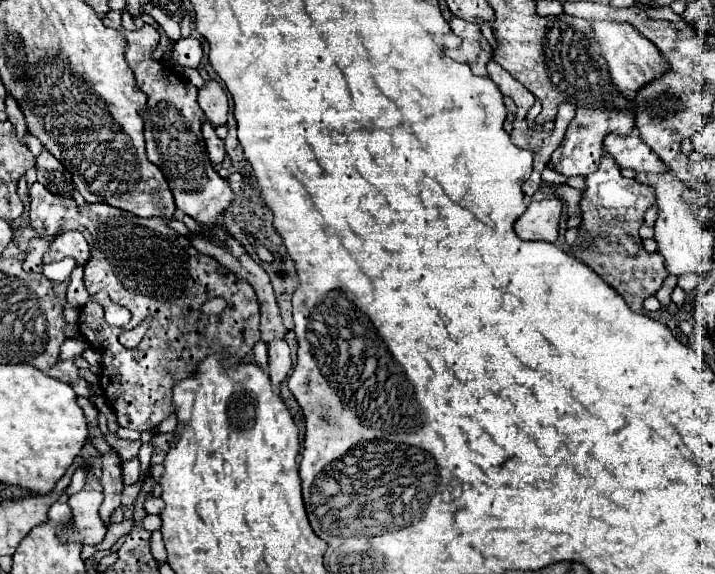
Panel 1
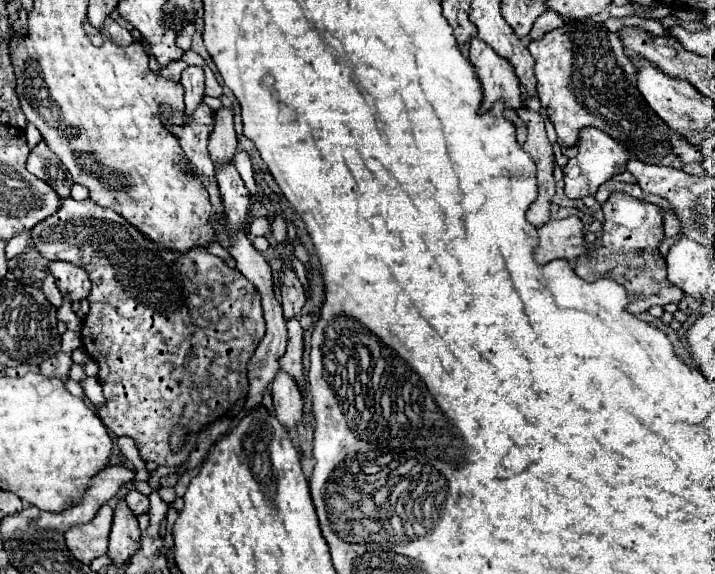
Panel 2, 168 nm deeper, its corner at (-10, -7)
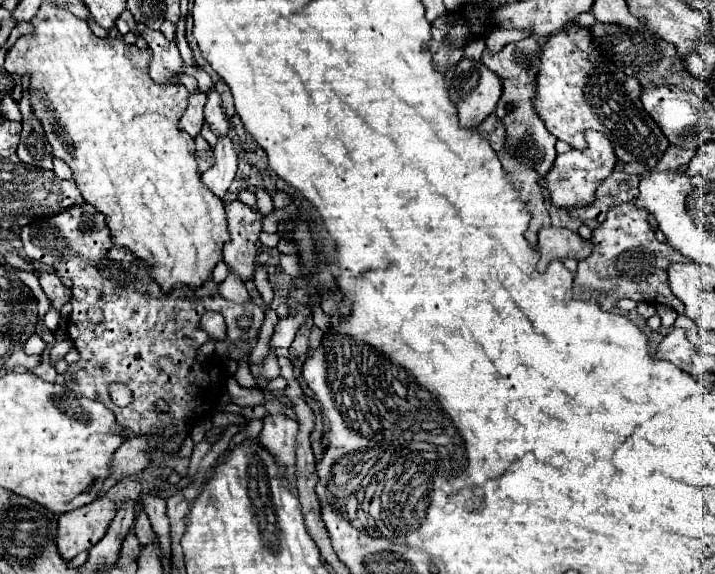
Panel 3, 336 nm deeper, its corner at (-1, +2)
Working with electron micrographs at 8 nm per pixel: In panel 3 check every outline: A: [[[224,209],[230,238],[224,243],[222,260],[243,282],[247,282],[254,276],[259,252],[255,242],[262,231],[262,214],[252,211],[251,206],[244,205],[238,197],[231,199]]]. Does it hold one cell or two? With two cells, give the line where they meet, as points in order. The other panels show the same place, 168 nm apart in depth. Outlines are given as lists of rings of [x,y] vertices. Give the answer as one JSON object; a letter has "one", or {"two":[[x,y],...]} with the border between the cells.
{"A":"one"}

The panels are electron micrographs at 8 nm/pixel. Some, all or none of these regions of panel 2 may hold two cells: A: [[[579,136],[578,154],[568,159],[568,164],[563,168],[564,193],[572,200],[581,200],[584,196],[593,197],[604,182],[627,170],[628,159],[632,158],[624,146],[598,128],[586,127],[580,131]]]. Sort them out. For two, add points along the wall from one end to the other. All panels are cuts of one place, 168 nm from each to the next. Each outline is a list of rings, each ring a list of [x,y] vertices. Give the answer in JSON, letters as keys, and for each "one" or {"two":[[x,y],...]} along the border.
{"A":"one"}

